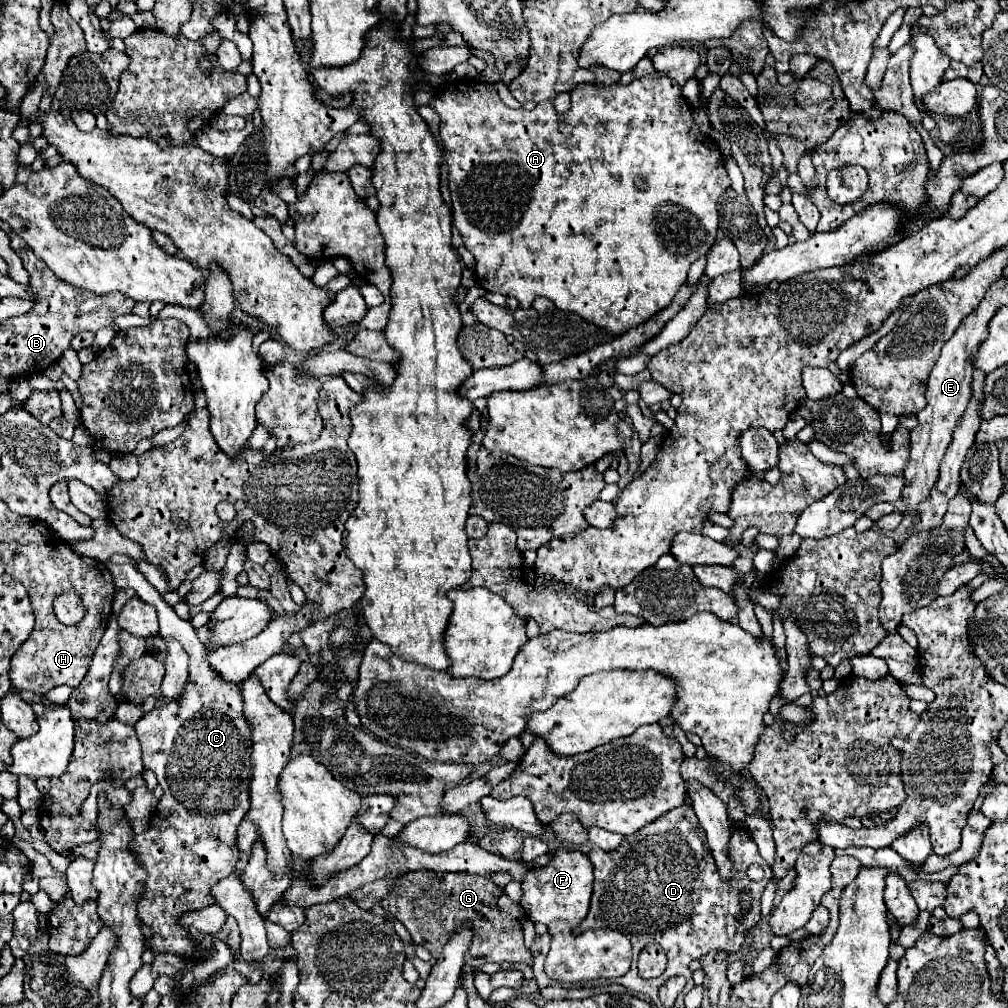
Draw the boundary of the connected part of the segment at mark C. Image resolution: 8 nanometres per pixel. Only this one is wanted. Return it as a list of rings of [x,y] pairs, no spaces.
[[[107,562],[107,568],[113,574],[117,588],[133,588],[137,596],[157,608],[161,626],[159,634],[163,638],[177,640],[189,654],[189,688],[185,688],[185,696],[153,708],[135,724],[137,738],[143,750],[143,766],[145,770],[155,772],[157,782],[163,788],[163,798],[157,804],[157,814],[150,818],[149,830],[137,834],[137,840],[133,840],[133,848],[141,852],[141,860],[145,860],[145,868],[149,868],[149,888],[145,888],[145,900],[141,900],[141,918],[151,918],[149,928],[153,930],[153,936],[147,940],[149,950],[155,956],[161,952],[169,952],[191,958],[199,944],[193,940],[187,928],[179,924],[179,918],[183,916],[183,912],[203,910],[215,904],[211,888],[219,880],[229,876],[239,860],[239,848],[235,848],[237,826],[249,810],[249,772],[253,746],[249,728],[251,724],[243,716],[241,686],[235,682],[227,682],[211,668],[211,664],[207,662],[207,648],[197,638],[191,622],[181,620],[165,602],[165,598],[149,584],[149,580],[131,564]]]

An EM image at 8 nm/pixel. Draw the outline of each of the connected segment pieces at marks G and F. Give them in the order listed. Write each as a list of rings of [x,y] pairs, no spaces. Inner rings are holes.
[[[417,870],[417,872],[403,874],[399,878],[397,886],[389,892],[389,896],[381,900],[381,906],[385,910],[389,910],[409,930],[413,942],[427,948],[433,958],[439,958],[445,944],[453,938],[453,934],[459,928],[469,924],[473,936],[471,936],[471,948],[465,954],[467,966],[481,968],[485,962],[499,962],[499,964],[501,962],[525,962],[525,964],[531,964],[533,956],[523,944],[523,930],[521,930],[519,920],[515,920],[511,914],[503,912],[497,906],[497,898],[501,894],[503,894],[503,888],[485,876],[469,876],[469,874],[461,874],[461,872],[443,874],[443,872],[433,872],[433,870]]]
[[[559,848],[553,852],[553,860],[547,866],[529,872],[529,876],[523,880],[521,908],[527,912],[529,920],[543,922],[549,928],[549,934],[555,938],[559,934],[569,934],[585,920],[589,914],[591,892],[593,866],[589,864],[587,854],[575,848]]]

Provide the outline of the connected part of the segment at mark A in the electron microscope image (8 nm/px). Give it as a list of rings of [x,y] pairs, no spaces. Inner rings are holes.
[[[643,76],[635,78],[631,84],[613,84],[613,86],[595,86],[595,84],[577,84],[571,90],[571,108],[567,114],[559,114],[553,106],[553,100],[545,100],[535,106],[535,110],[513,110],[507,108],[493,84],[458,80],[449,86],[436,90],[431,106],[439,112],[439,138],[445,146],[447,160],[447,180],[451,190],[451,212],[453,226],[461,232],[465,248],[475,256],[475,274],[477,284],[487,292],[499,292],[503,296],[515,296],[521,308],[529,308],[531,302],[539,296],[549,298],[557,308],[565,312],[575,312],[581,318],[599,324],[613,334],[623,334],[629,328],[645,322],[655,312],[665,308],[679,286],[687,280],[687,272],[691,266],[691,258],[705,256],[719,230],[719,210],[717,200],[731,186],[729,174],[723,166],[721,152],[717,144],[699,132],[691,118],[691,110],[687,100],[681,94],[681,88],[673,84],[667,76]]]

